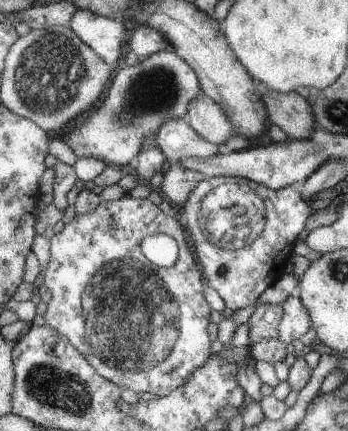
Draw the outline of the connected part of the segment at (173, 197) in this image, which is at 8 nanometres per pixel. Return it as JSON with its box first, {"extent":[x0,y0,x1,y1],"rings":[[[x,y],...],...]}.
{"extent":[158,162,205,207],"rings":[[[175,162],[169,164],[169,168],[164,171],[164,180],[158,188],[158,193],[167,196],[172,206],[181,205],[183,207],[194,194],[195,187],[205,179],[205,175],[191,171],[183,167],[181,163]]]}

